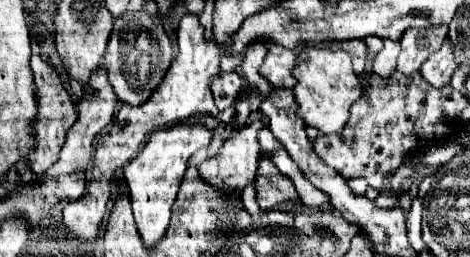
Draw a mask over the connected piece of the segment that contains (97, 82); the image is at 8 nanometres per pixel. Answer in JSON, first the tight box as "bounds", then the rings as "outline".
{"bounds":[45,68,117,176],"outline":[[[97,68],[95,72],[91,72],[91,92],[83,92],[81,100],[75,102],[77,108],[77,122],[71,126],[71,130],[67,132],[67,140],[59,152],[59,160],[45,172],[49,176],[55,174],[69,174],[69,172],[77,172],[75,168],[79,168],[81,172],[87,170],[89,160],[91,160],[91,144],[93,138],[113,122],[115,116],[115,106],[117,106],[117,96],[107,80],[107,70],[105,68]]]}

